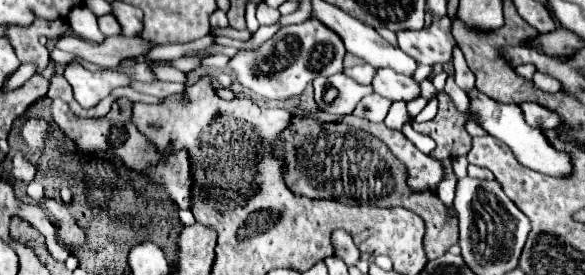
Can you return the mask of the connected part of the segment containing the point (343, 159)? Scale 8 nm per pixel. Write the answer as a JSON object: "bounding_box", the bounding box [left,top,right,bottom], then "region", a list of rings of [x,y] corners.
{"bounding_box":[276,114,458,250],"region":[[[296,114],[290,126],[278,134],[276,156],[284,162],[284,182],[298,194],[312,200],[338,200],[348,206],[402,206],[426,222],[426,236],[440,236],[444,250],[458,242],[458,220],[450,218],[448,208],[430,192],[410,190],[406,184],[406,166],[394,158],[384,142],[368,132],[356,132],[354,126],[322,122],[308,114]]]}

